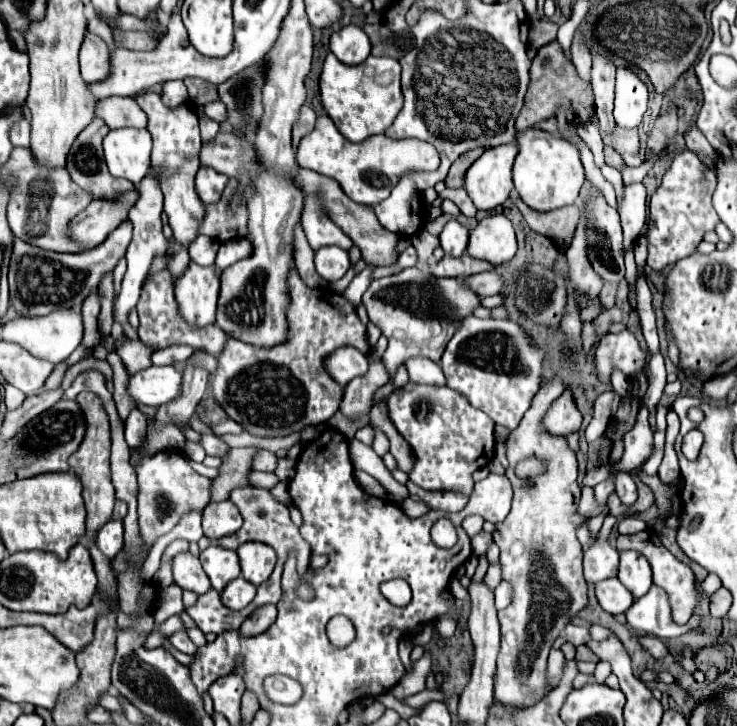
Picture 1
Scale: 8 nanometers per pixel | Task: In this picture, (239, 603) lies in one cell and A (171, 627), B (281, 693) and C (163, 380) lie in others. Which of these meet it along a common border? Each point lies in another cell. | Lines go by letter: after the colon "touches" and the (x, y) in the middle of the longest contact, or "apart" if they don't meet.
A: apart
B: apart
C: apart

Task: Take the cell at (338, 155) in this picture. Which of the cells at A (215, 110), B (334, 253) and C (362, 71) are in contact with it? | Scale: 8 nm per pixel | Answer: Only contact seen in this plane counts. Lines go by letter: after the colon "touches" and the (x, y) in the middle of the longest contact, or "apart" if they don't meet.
A: apart
B: apart
C: touches (344, 136)

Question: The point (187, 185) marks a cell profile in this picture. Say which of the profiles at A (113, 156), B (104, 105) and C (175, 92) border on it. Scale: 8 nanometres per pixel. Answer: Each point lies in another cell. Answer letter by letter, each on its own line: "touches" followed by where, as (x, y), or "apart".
A: touches (150, 150)
B: touches (141, 110)
C: touches (169, 105)

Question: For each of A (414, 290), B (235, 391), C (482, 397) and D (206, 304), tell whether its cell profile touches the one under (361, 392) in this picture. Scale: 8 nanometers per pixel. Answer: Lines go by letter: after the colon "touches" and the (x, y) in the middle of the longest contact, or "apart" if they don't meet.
A: touches (385, 370)
B: touches (340, 398)
C: apart
D: apart

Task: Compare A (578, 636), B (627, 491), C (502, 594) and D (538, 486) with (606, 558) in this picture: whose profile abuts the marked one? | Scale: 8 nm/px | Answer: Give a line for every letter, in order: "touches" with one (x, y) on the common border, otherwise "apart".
A: apart
B: apart
C: apart
D: touches (582, 568)

